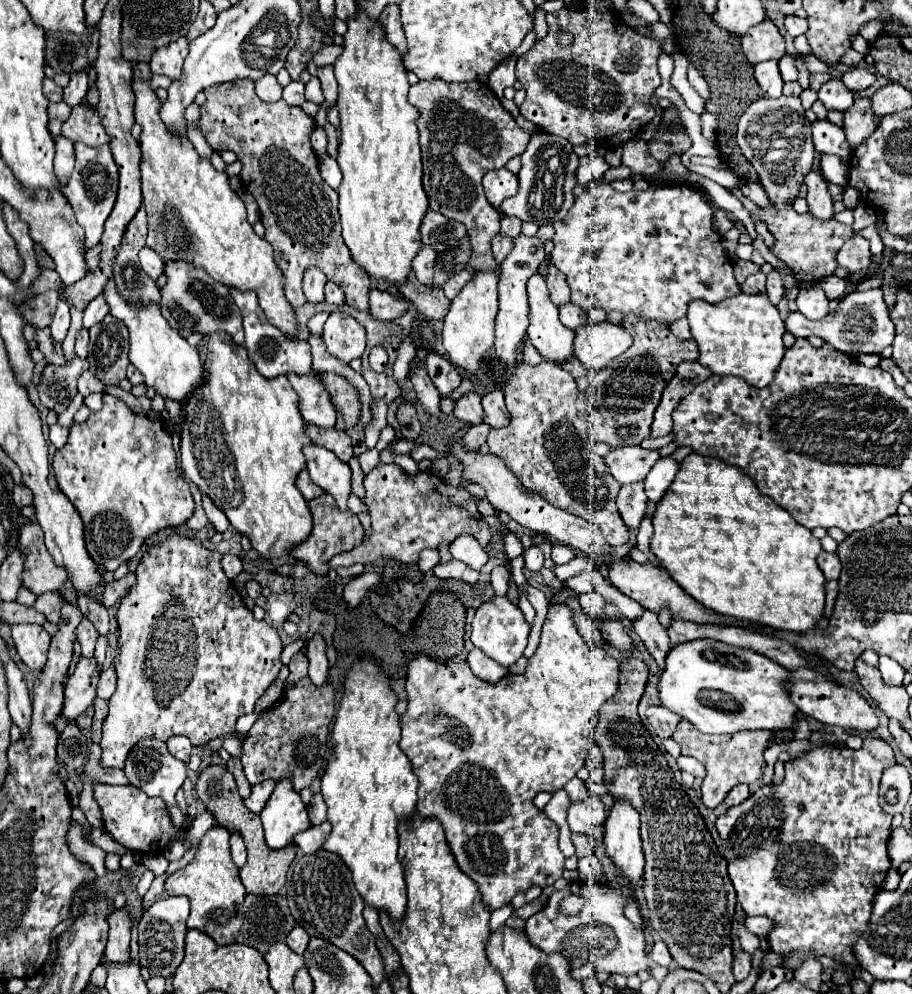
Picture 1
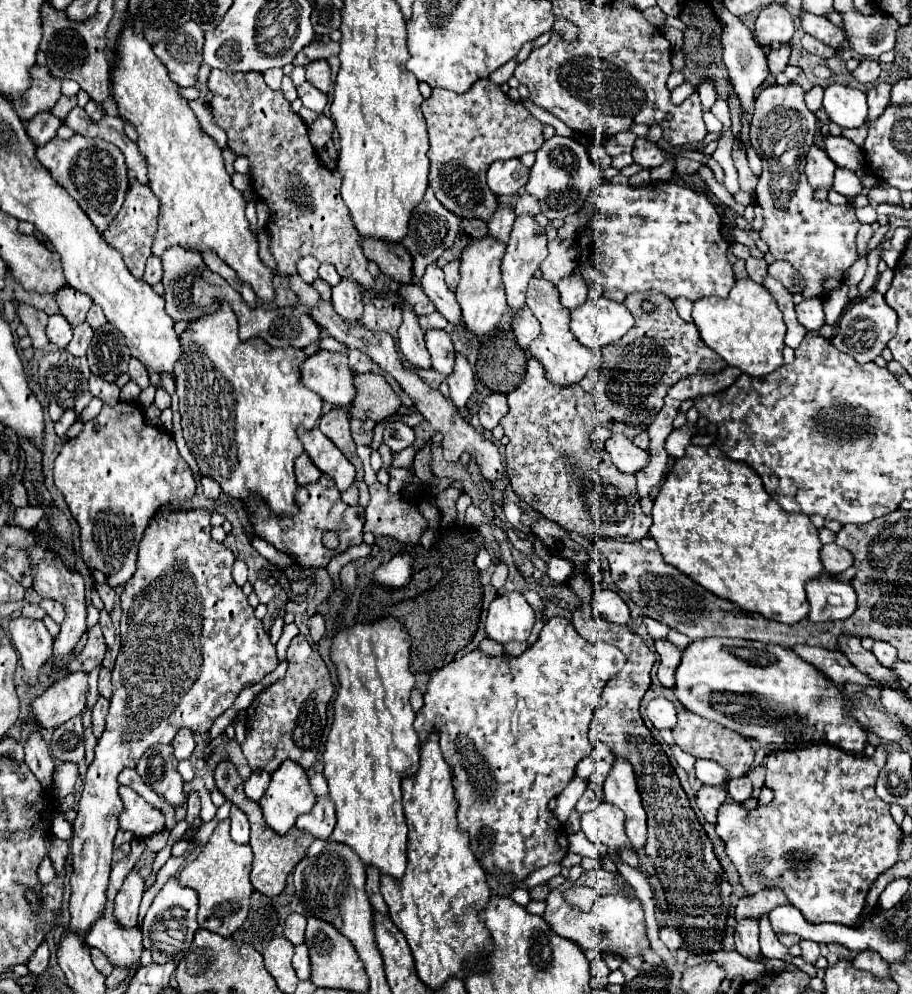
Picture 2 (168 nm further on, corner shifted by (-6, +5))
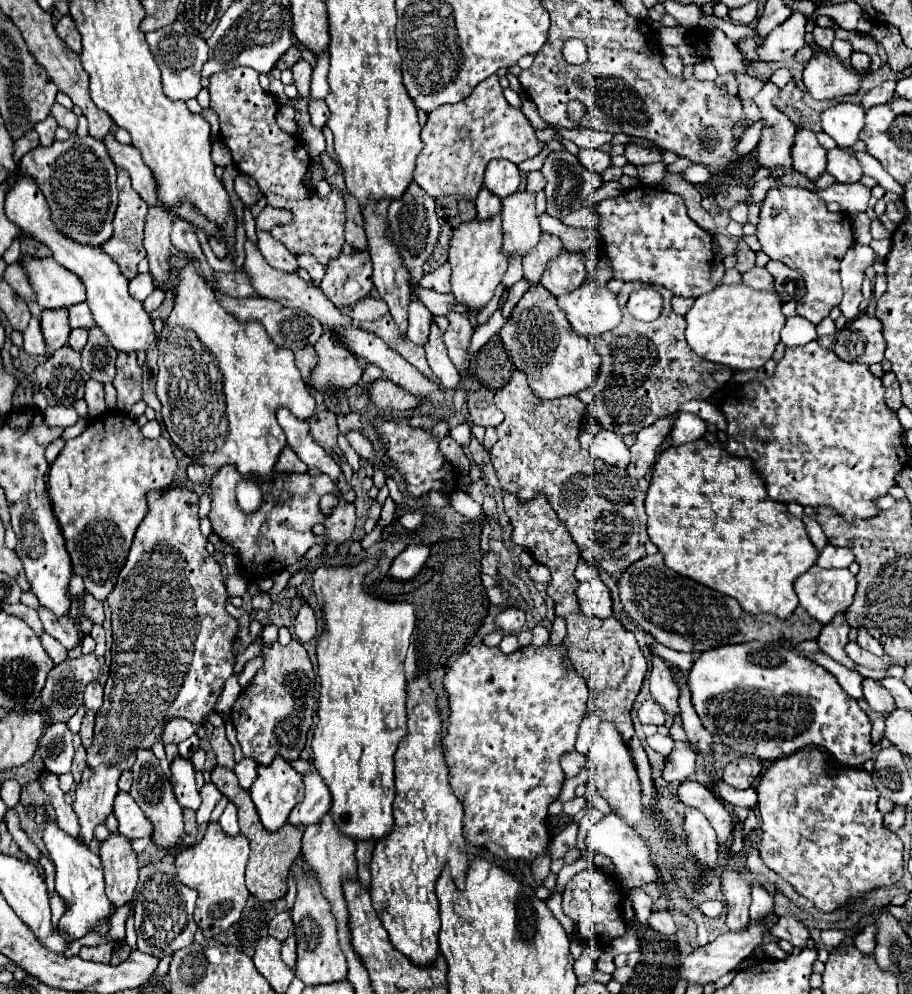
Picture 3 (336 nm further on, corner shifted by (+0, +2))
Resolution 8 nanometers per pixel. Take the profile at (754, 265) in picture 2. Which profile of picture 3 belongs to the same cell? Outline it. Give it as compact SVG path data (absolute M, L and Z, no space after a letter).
M738 239L738 249L736 249L736 269L740 271L740 273L744 273L744 271L748 271L748 269L752 269L756 263L756 253L742 241L742 239Z

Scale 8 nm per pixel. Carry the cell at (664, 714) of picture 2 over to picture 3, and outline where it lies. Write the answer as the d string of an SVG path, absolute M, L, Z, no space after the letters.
M644 701L638 709L638 719L640 723L652 723L652 725L664 725L666 713L656 701Z

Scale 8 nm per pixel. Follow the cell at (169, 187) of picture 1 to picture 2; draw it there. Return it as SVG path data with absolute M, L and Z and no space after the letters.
M128 18L128 24L122 32L122 38L116 46L116 56L118 56L118 60L112 68L114 72L110 70L110 82L112 82L110 92L112 92L112 96L118 104L120 116L124 120L128 120L130 124L134 124L136 130L138 130L138 148L148 162L148 180L152 184L150 188L160 198L158 230L154 234L152 252L156 256L162 256L162 252L168 246L184 246L184 248L190 248L194 252L212 250L212 252L216 252L216 256L220 260L224 260L232 270L236 270L236 274L242 282L248 282L254 288L254 292L260 300L264 300L266 304L272 304L272 300L276 298L276 290L274 290L274 284L272 284L274 274L262 262L262 258L258 254L260 252L258 238L252 234L250 224L248 224L246 214L244 214L246 200L244 200L242 192L238 192L232 186L232 178L224 170L222 150L200 128L196 114L188 106L188 100L178 94L178 86L170 80L164 64L156 58L150 44L146 42L146 38L142 34L132 32L130 18Z

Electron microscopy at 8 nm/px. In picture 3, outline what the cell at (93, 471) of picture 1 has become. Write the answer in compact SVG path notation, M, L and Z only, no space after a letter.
M112 413L88 423L86 431L66 441L48 473L54 517L62 527L74 575L84 579L86 593L106 601L126 563L136 527L146 517L146 493L176 483L176 457L164 437L146 439L126 413Z

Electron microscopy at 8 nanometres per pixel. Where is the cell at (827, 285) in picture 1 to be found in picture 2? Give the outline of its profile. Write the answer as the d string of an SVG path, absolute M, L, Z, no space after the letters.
M842 282L840 288L832 290L832 292L824 298L826 324L832 324L832 326L834 326L834 324L838 322L838 318L840 318L844 306L846 306L848 302L850 302L850 300L848 300L848 286L846 286L846 282Z

